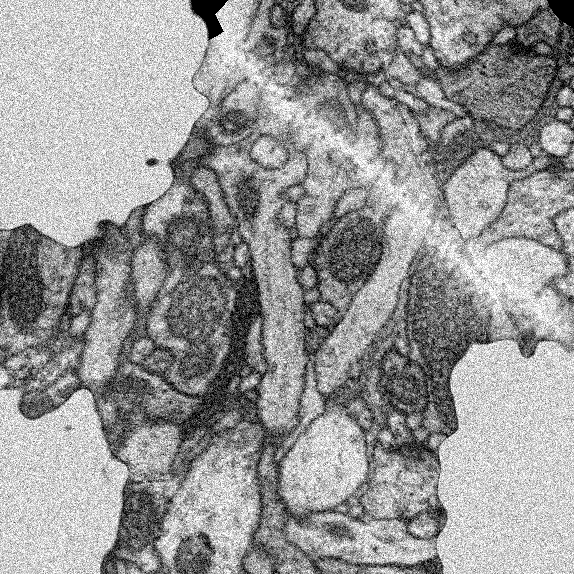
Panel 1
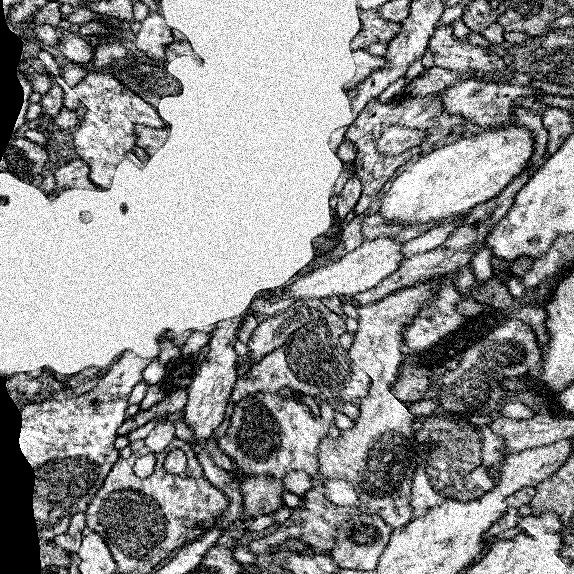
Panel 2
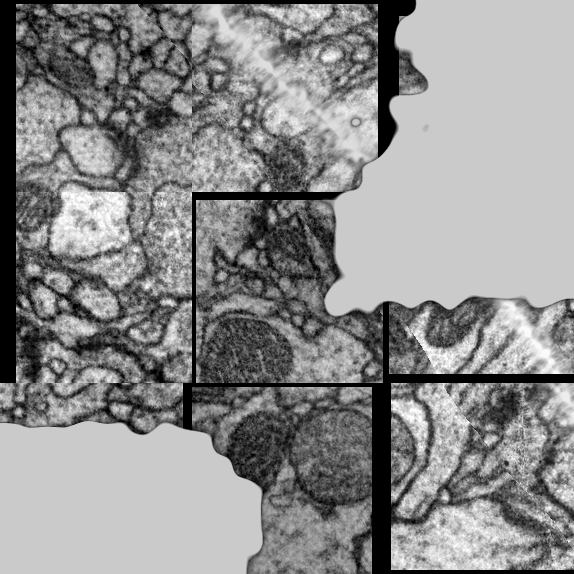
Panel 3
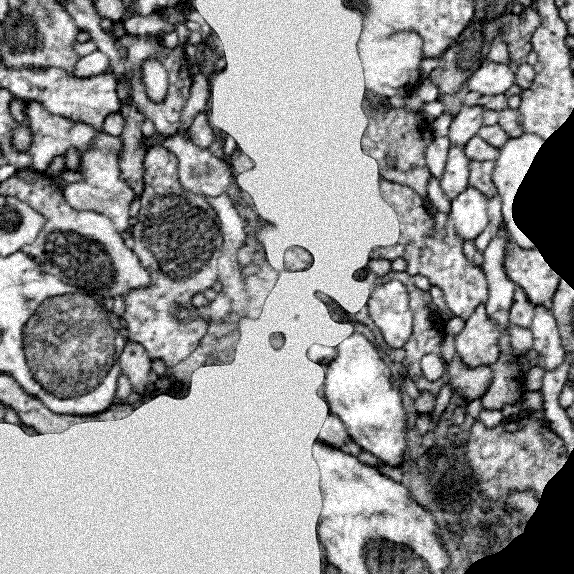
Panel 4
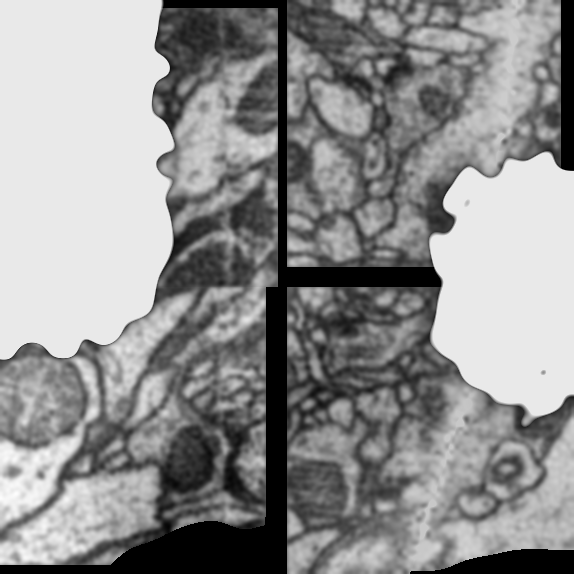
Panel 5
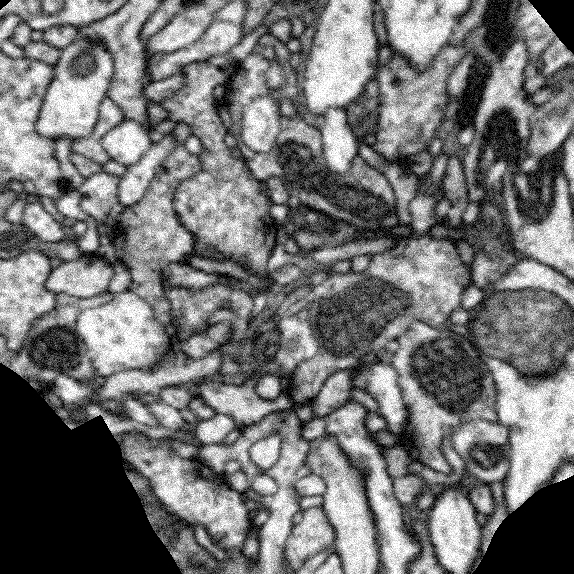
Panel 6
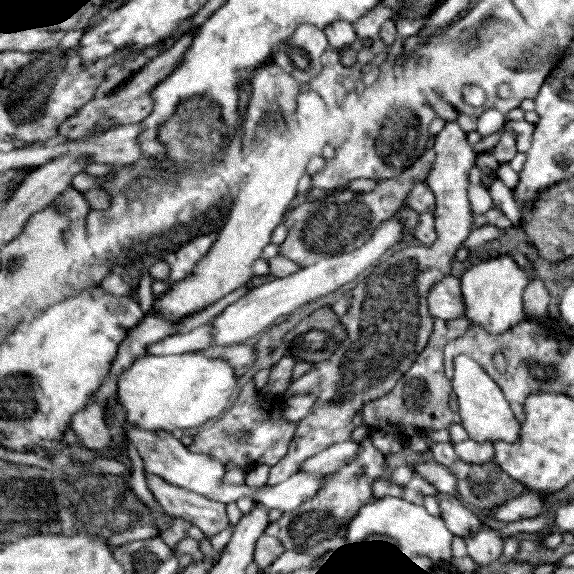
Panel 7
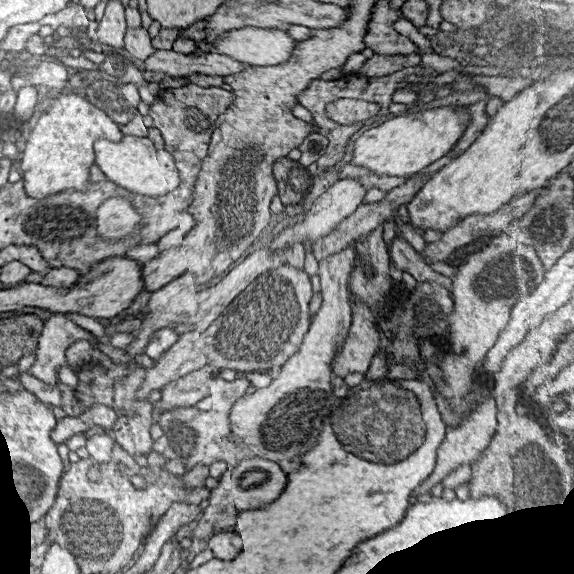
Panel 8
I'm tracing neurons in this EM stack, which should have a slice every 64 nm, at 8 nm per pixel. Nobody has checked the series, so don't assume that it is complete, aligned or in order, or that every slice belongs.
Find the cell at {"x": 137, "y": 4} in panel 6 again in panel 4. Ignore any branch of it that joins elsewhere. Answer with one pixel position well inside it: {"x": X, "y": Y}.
{"x": 538, "y": 271}

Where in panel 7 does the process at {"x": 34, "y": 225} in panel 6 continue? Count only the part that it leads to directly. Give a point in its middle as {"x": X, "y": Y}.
{"x": 480, "y": 550}

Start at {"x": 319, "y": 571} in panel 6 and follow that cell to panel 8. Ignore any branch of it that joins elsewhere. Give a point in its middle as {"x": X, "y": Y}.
{"x": 59, "y": 570}

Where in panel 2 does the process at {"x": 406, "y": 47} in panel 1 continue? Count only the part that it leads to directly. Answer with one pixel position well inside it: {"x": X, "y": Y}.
{"x": 155, "y": 395}

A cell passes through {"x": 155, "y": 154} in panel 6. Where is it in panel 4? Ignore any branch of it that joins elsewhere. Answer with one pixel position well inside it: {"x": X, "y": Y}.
{"x": 437, "y": 153}

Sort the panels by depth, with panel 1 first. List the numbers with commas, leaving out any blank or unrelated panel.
1, 7, 2, 8, 5, 4, 3, 6

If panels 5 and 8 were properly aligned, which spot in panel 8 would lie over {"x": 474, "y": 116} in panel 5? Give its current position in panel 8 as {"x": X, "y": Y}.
{"x": 236, "y": 129}

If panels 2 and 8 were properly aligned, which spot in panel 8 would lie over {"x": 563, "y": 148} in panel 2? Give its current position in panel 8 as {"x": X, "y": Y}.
{"x": 482, "y": 138}

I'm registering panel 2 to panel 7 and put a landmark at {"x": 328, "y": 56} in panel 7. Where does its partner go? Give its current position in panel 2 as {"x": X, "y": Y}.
{"x": 334, "y": 543}

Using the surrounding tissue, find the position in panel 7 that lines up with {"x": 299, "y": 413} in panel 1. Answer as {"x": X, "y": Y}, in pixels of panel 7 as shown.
{"x": 185, "y": 332}

